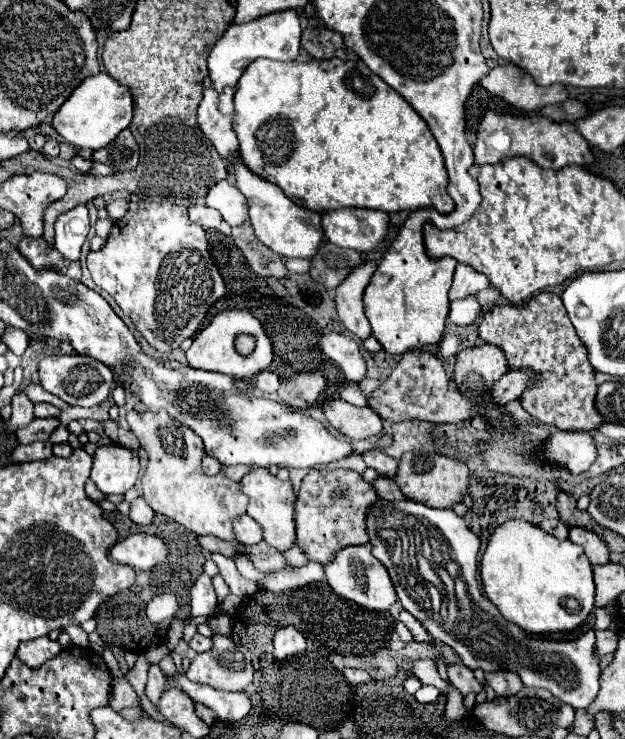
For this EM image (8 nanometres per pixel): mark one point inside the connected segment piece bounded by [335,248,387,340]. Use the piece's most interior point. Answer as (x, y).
(348, 296)

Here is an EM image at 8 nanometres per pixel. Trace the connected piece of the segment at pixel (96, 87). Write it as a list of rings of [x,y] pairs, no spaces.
[[[99,72],[97,76],[89,76],[81,86],[63,102],[59,112],[53,116],[53,130],[73,148],[83,150],[99,150],[115,140],[115,136],[129,126],[133,116],[133,98],[131,92],[113,80],[107,72]]]

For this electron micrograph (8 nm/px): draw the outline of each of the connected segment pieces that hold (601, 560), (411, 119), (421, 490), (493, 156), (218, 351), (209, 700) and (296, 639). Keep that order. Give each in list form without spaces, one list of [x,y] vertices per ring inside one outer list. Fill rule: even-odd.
[[[571,528],[569,530],[569,540],[583,546],[585,556],[589,558],[591,564],[607,564],[609,562],[607,544],[597,534],[593,534],[585,528]]]
[[[259,58],[247,66],[243,76],[237,82],[235,92],[235,132],[239,136],[239,150],[243,162],[259,176],[279,184],[283,192],[297,204],[313,210],[313,212],[331,212],[337,208],[375,208],[383,212],[399,212],[399,210],[419,210],[419,208],[435,208],[439,214],[453,212],[455,204],[447,194],[449,176],[445,170],[445,162],[439,146],[435,146],[435,138],[427,128],[425,120],[399,96],[391,86],[387,86],[377,74],[373,74],[359,60],[309,60],[309,62],[273,62]]]
[[[407,452],[399,460],[399,472],[395,476],[395,482],[401,492],[415,502],[423,502],[431,508],[451,508],[453,504],[461,502],[461,496],[469,488],[469,468],[463,462],[443,454]]]
[[[489,110],[479,124],[477,144],[473,152],[475,152],[475,164],[497,164],[511,156],[527,156],[535,160],[535,164],[539,164],[541,168],[551,168],[551,170],[561,170],[571,164],[575,166],[593,164],[593,154],[587,140],[579,136],[577,128],[571,122],[557,124],[537,114],[517,118]]]
[[[233,308],[233,310],[225,310],[225,312],[219,312],[211,324],[207,328],[203,328],[195,340],[193,340],[193,346],[185,352],[187,356],[187,364],[191,368],[201,368],[201,370],[211,370],[211,372],[221,372],[221,374],[231,374],[235,376],[237,380],[241,378],[251,378],[255,374],[259,374],[261,370],[265,370],[273,358],[273,352],[271,352],[271,340],[267,338],[261,322],[249,314],[247,310],[239,310],[239,308]],[[239,334],[249,334],[255,338],[257,346],[255,350],[249,354],[249,356],[241,356],[237,354],[235,350],[235,336]]]
[[[173,674],[171,678],[195,702],[211,708],[217,714],[219,720],[237,722],[243,716],[247,716],[247,712],[251,710],[251,700],[247,698],[245,692],[223,692],[223,690],[215,690],[211,686],[187,680],[185,674]]]
[[[287,626],[287,628],[279,628],[275,632],[273,646],[275,646],[275,652],[273,652],[275,658],[281,660],[281,658],[287,658],[287,656],[303,652],[307,642],[305,642],[301,632],[297,632],[293,626]]]

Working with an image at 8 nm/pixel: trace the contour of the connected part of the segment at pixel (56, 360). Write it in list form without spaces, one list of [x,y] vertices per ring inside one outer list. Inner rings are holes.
[[[45,356],[39,362],[39,380],[41,386],[65,400],[71,406],[97,406],[107,400],[111,394],[113,384],[113,372],[101,364],[99,360],[91,360],[87,356]]]

